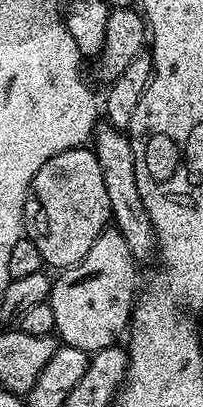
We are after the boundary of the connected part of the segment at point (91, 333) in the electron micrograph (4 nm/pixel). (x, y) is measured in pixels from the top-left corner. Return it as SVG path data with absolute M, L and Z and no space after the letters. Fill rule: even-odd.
M108 227L98 236L96 243L92 243L88 255L84 255L80 263L76 263L71 269L61 270L53 278L48 304L52 307L54 316L54 333L60 338L61 344L71 345L89 355L104 347L117 345L123 340L136 300L134 284L137 283L138 277L134 274L134 268L136 262L132 251L128 251L128 243L124 235L120 235L118 229Z

